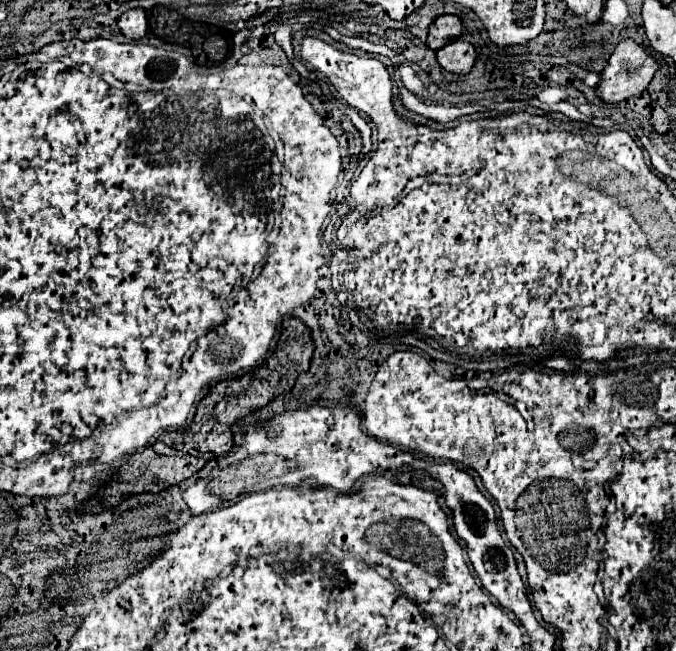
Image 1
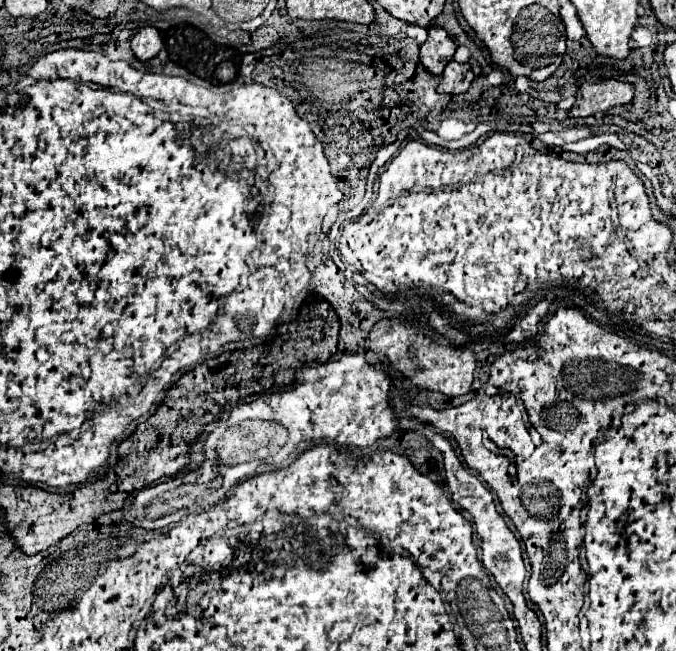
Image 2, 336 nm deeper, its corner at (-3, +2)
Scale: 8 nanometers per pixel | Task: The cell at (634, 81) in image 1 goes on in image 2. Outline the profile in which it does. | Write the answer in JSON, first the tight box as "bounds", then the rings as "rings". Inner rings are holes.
{"bounds":[570,78,634,116],"rings":[[[596,78],[580,86],[580,98],[576,100],[570,116],[592,116],[596,112],[606,112],[612,106],[628,104],[634,96],[634,86],[618,80]]]}

